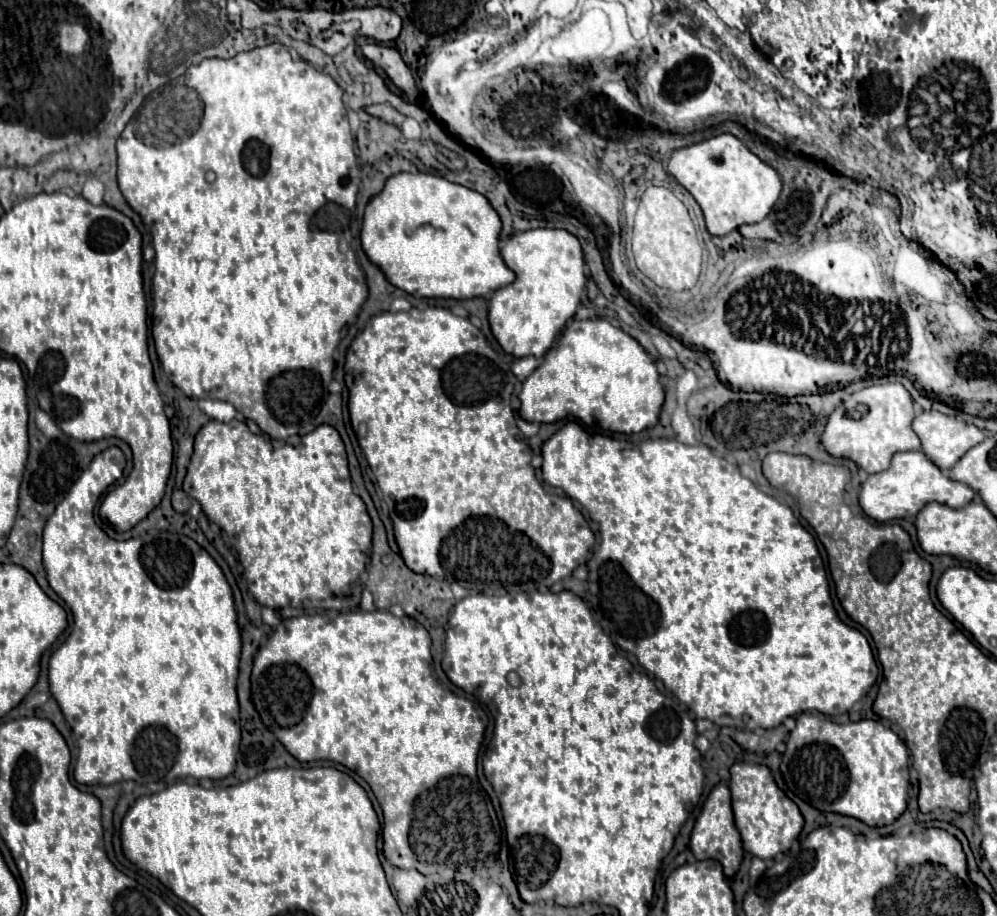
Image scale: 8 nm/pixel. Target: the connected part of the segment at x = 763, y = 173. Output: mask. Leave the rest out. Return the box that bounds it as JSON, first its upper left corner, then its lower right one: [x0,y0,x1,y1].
[668,134,782,236]

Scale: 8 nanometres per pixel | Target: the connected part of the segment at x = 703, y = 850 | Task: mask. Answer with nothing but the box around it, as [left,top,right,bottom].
[690,784,744,878]

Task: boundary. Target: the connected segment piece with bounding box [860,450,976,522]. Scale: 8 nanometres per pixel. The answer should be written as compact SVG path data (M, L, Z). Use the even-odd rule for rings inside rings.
M922 450L894 454L890 468L868 476L860 490L860 506L876 522L888 522L896 518L912 520L930 502L940 502L950 508L962 508L974 498L976 490L962 482L950 480Z

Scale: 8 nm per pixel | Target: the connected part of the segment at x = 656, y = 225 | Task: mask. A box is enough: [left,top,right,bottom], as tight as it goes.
[632,186,702,290]

